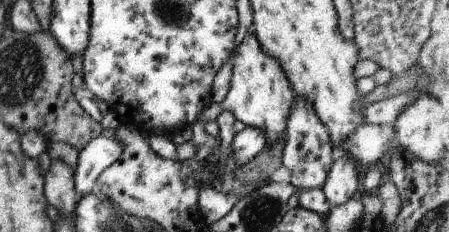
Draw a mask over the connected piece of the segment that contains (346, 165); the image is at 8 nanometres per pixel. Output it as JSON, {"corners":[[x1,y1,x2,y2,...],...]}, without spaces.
{"corners":[[335,153,328,169,322,192,330,203,330,209,337,204,345,203,361,185,363,175,358,175,358,169,350,156,345,153]]}

